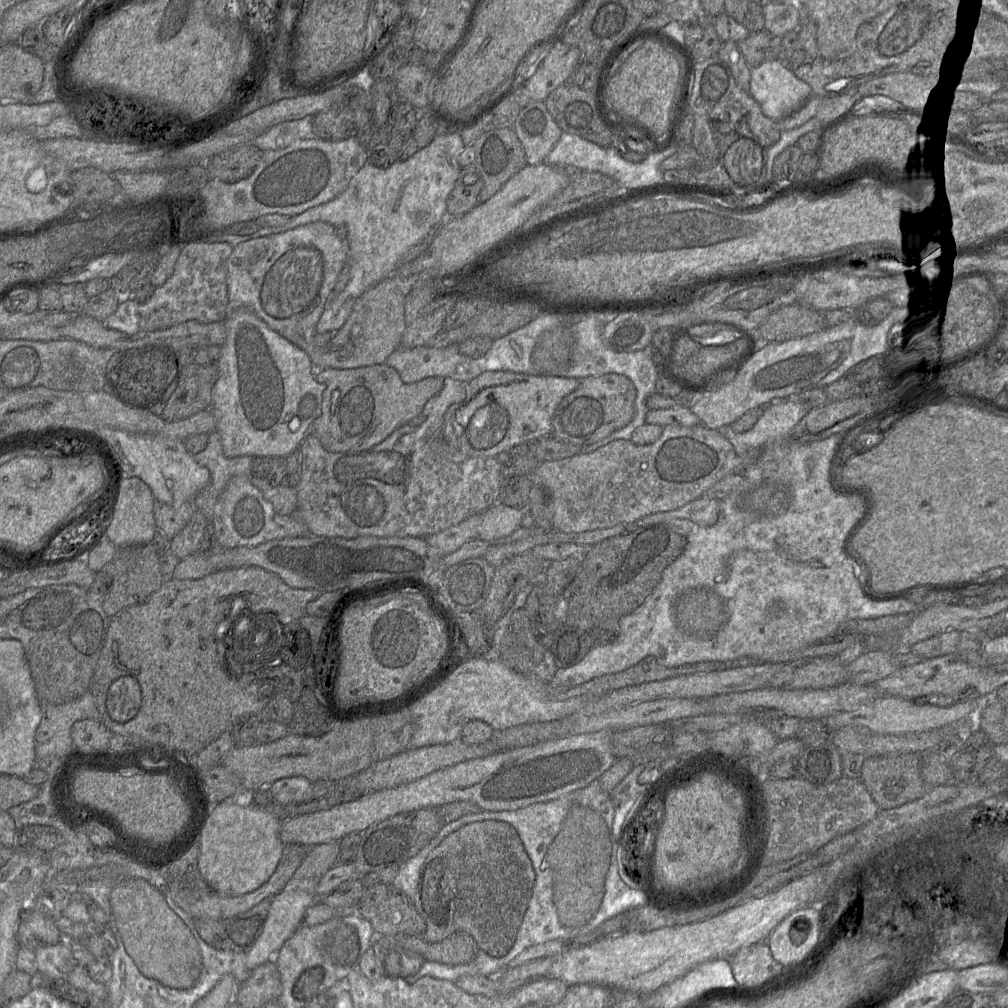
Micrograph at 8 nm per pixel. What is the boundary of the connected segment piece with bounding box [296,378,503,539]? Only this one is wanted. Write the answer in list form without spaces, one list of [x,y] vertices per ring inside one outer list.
[[[444,378],[442,390],[430,398],[422,412],[393,431],[385,440],[370,449],[333,453],[327,451],[314,433],[310,433],[299,447],[301,453],[301,478],[296,486],[297,517],[305,524],[308,534],[318,537],[352,539],[359,536],[376,537],[427,537],[460,523],[466,518],[482,513],[497,502],[503,484],[503,464],[496,457],[473,457],[455,447],[451,447],[444,435],[444,416],[447,409],[466,397],[466,383]]]

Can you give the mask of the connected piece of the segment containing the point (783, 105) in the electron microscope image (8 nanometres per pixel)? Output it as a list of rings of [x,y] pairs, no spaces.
[[[765,60],[751,69],[749,94],[775,122],[793,114],[812,95],[811,87],[798,79],[787,63]]]

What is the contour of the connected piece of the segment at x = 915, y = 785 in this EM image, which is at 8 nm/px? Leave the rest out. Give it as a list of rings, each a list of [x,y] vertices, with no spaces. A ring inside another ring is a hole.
[[[919,755],[867,757],[862,765],[861,781],[880,809],[891,809],[921,798],[930,789],[922,779]]]

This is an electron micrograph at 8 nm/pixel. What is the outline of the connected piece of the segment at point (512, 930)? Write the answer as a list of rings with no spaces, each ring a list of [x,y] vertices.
[[[484,820],[466,824],[458,830],[451,832],[432,851],[429,851],[429,847],[425,846],[416,856],[400,865],[399,872],[392,884],[395,888],[407,895],[415,910],[424,919],[426,923],[426,931],[423,938],[426,941],[435,943],[447,938],[454,932],[464,931],[474,939],[477,948],[479,948],[480,951],[494,955],[495,957],[501,957],[507,955],[507,953],[513,948],[513,941],[520,928],[524,912],[532,895],[534,882],[534,868],[515,828],[507,822]]]

